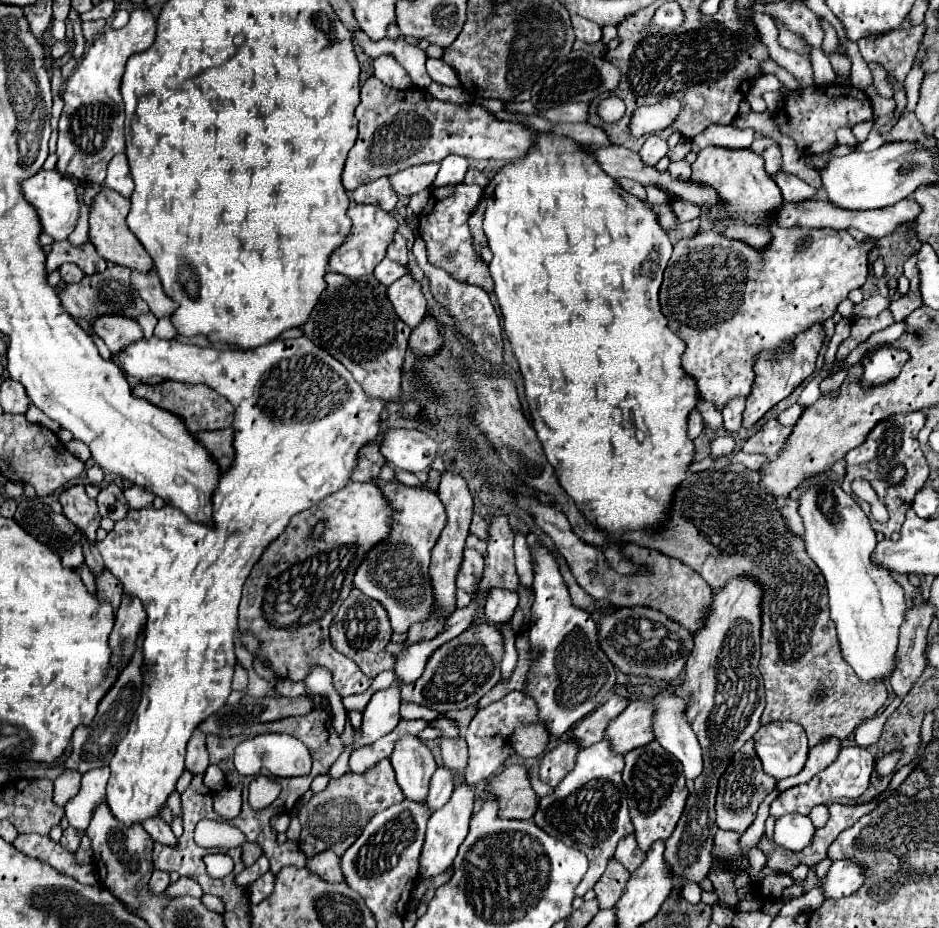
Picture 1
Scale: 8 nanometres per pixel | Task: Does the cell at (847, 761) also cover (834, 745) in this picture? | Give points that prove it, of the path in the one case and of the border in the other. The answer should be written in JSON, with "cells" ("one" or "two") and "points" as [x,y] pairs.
{"cells":"two","points":[[779,793],[809,782],[816,774],[828,768],[836,760],[841,748]]}

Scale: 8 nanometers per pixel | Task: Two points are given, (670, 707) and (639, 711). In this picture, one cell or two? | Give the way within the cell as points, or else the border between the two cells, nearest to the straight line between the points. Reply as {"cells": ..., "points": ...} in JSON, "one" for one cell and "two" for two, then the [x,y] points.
{"cells":"two","points":[[649,700],[654,709],[654,717],[651,717],[651,733],[653,733],[655,739]]}

